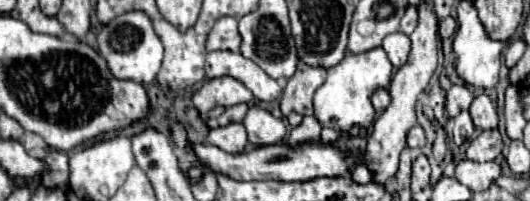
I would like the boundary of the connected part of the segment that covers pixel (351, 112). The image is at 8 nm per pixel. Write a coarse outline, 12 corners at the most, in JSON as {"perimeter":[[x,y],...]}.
{"perimeter":[[382,47],[346,55],[314,93],[322,127],[348,133],[376,119],[370,95],[390,87]]}

